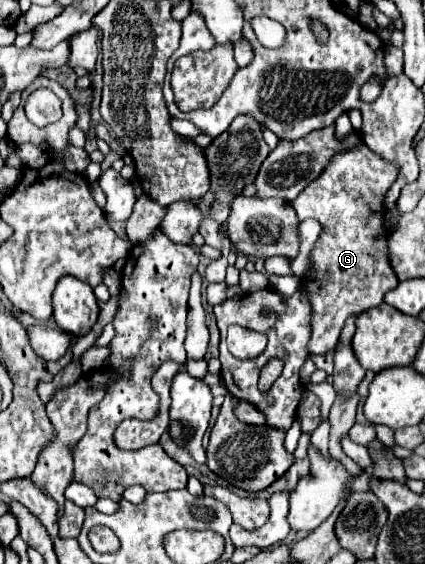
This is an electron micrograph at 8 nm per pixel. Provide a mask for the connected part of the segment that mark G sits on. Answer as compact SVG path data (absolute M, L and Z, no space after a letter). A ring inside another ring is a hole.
M355 145L351 149L335 153L329 165L323 169L323 173L317 179L313 179L297 195L297 199L293 199L293 209L301 221L305 217L313 217L323 225L323 233L313 249L313 269L311 273L303 277L305 289L313 305L313 321L311 321L313 331L309 339L309 353L313 355L335 349L345 319L349 315L357 315L371 307L381 305L385 293L395 289L399 283L389 265L387 253L385 253L387 239L385 237L377 239L377 235L383 231L383 203L381 201L395 179L397 179L397 165L389 165L383 157L373 153L367 145ZM371 203L379 205L377 211L371 209Z

